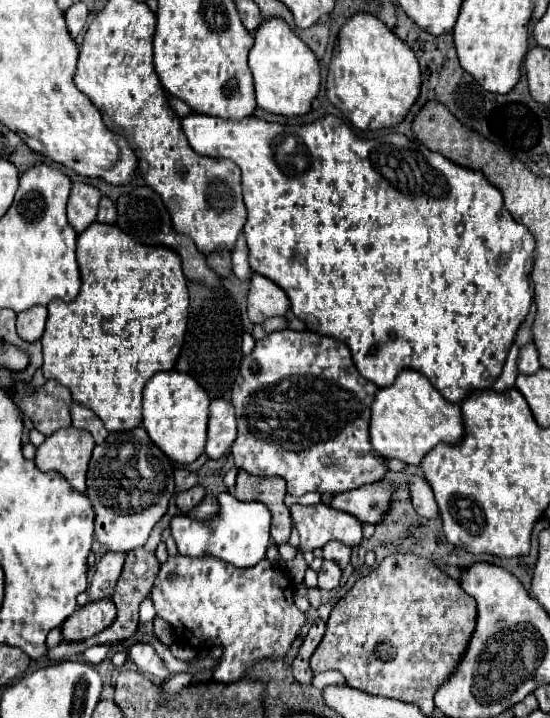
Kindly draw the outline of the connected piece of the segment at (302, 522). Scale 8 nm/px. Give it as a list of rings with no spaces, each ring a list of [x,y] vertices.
[[[318,503],[318,505],[292,505],[289,508],[290,513],[292,513],[292,519],[294,519],[294,525],[300,533],[300,547],[298,547],[298,553],[296,557],[286,565],[288,569],[287,573],[290,573],[292,581],[296,585],[300,585],[304,581],[304,571],[307,569],[307,564],[304,559],[304,553],[306,551],[314,551],[318,547],[324,547],[328,541],[336,539],[336,541],[342,541],[346,543],[348,547],[358,547],[360,541],[364,539],[362,535],[362,523],[350,515],[350,513],[344,513],[344,511],[336,511],[324,503]]]

